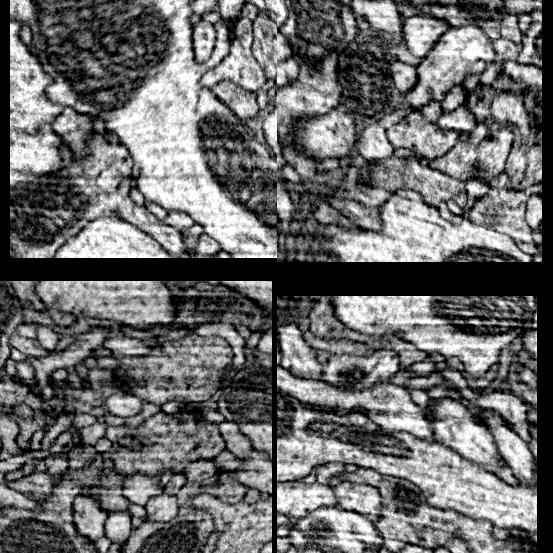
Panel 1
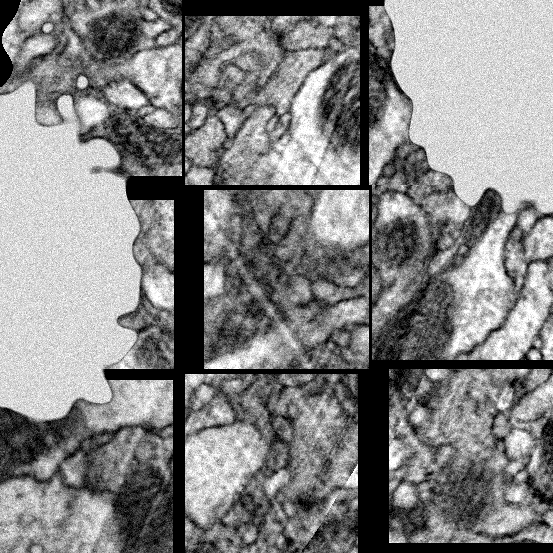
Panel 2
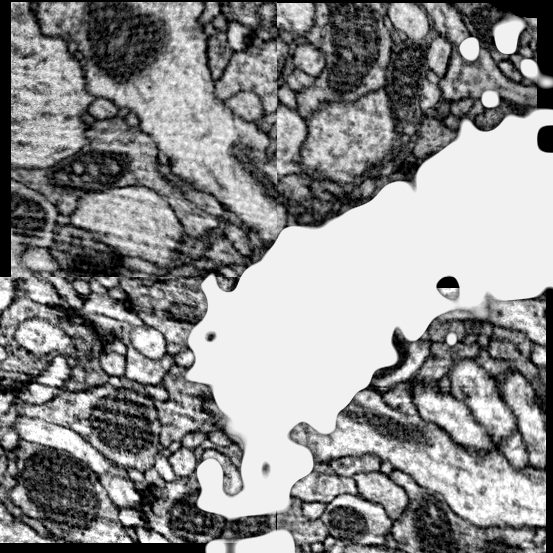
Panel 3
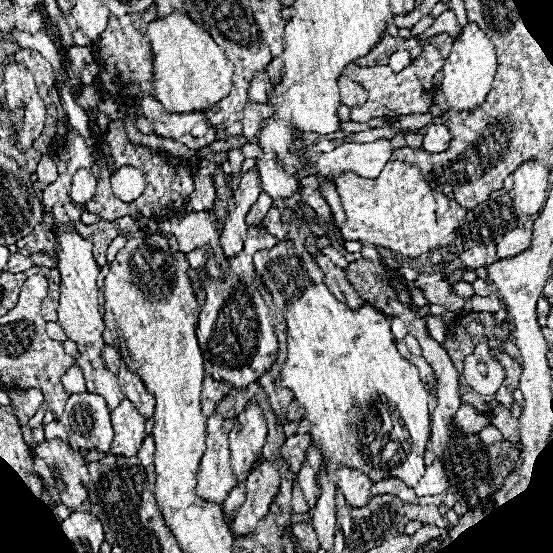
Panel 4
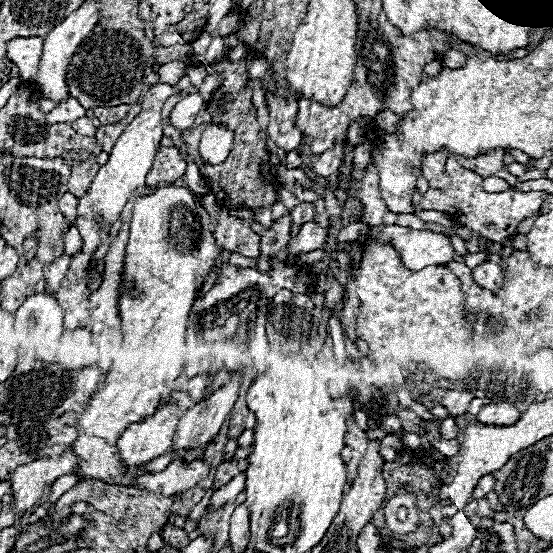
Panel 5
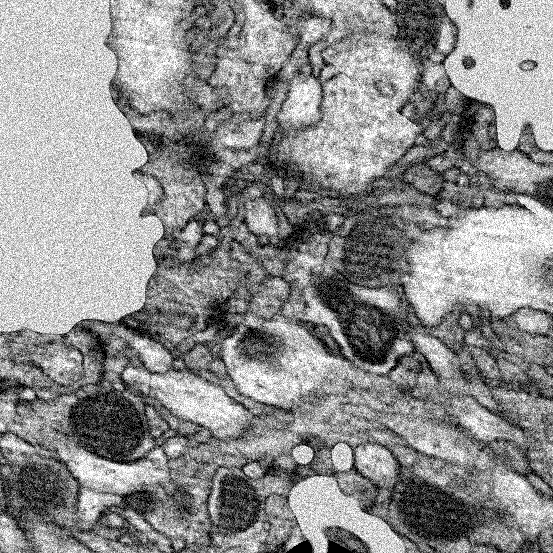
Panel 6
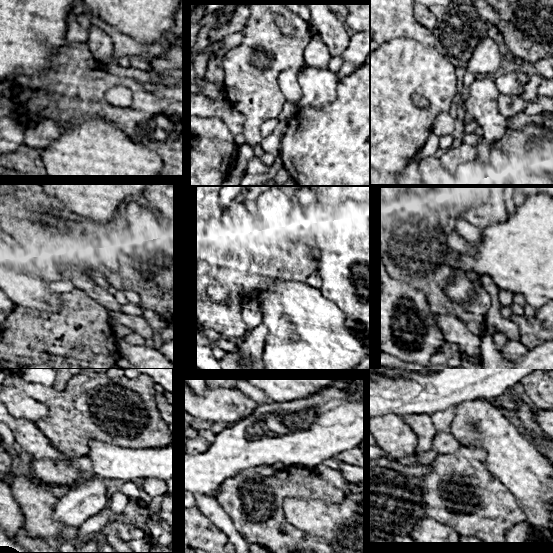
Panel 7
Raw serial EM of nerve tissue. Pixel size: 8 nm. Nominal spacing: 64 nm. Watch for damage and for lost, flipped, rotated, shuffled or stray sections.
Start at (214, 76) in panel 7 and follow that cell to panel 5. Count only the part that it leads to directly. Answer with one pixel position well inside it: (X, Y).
(487, 164)

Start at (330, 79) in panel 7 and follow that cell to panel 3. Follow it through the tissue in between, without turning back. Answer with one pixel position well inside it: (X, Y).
(280, 155)

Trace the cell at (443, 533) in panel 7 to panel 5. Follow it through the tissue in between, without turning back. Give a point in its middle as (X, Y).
(1, 348)

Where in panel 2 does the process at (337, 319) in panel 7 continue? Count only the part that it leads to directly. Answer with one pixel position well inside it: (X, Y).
(457, 300)

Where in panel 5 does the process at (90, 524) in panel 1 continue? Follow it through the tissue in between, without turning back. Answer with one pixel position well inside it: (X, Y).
(25, 53)

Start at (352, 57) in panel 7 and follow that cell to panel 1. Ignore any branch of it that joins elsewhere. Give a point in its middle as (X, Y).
(279, 47)

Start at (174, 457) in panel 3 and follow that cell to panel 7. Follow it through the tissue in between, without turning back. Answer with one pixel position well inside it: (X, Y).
(195, 446)

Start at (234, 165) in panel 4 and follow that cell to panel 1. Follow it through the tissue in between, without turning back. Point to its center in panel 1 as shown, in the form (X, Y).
(206, 247)

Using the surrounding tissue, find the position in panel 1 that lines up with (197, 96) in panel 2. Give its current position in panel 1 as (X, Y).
(475, 108)

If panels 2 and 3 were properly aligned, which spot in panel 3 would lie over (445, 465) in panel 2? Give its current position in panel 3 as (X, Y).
(147, 394)

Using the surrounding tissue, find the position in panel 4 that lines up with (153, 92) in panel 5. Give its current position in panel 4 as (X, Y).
(48, 199)

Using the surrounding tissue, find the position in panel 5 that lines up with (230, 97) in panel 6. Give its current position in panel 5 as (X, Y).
(434, 180)

